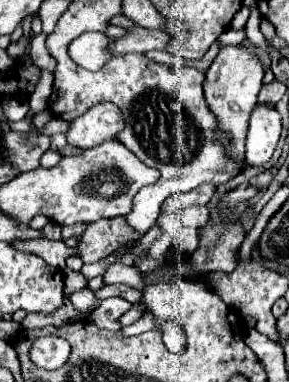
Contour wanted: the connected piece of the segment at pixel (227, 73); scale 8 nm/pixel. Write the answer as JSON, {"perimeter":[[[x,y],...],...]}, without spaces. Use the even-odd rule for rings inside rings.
{"perimeter":[[[220,44],[220,52],[206,72],[204,96],[208,100],[208,106],[216,114],[216,120],[224,128],[224,132],[232,134],[228,152],[232,152],[234,156],[244,156],[244,132],[248,130],[248,116],[252,108],[258,104],[262,76],[264,76],[264,66],[260,56],[244,48],[242,44],[236,44],[236,46]]]}

